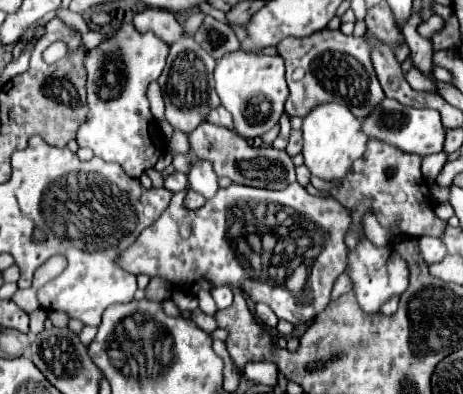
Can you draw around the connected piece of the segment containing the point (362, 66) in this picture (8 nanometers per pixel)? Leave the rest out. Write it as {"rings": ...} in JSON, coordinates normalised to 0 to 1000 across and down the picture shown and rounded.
{"rings":[[[702,71],[663,96],[616,96],[598,127],[620,168],[624,249],[616,259],[616,279],[624,294],[654,299],[685,264],[732,259],[784,305],[832,244],[801,168],[797,122],[784,91],[745,91],[737,76]]]}

